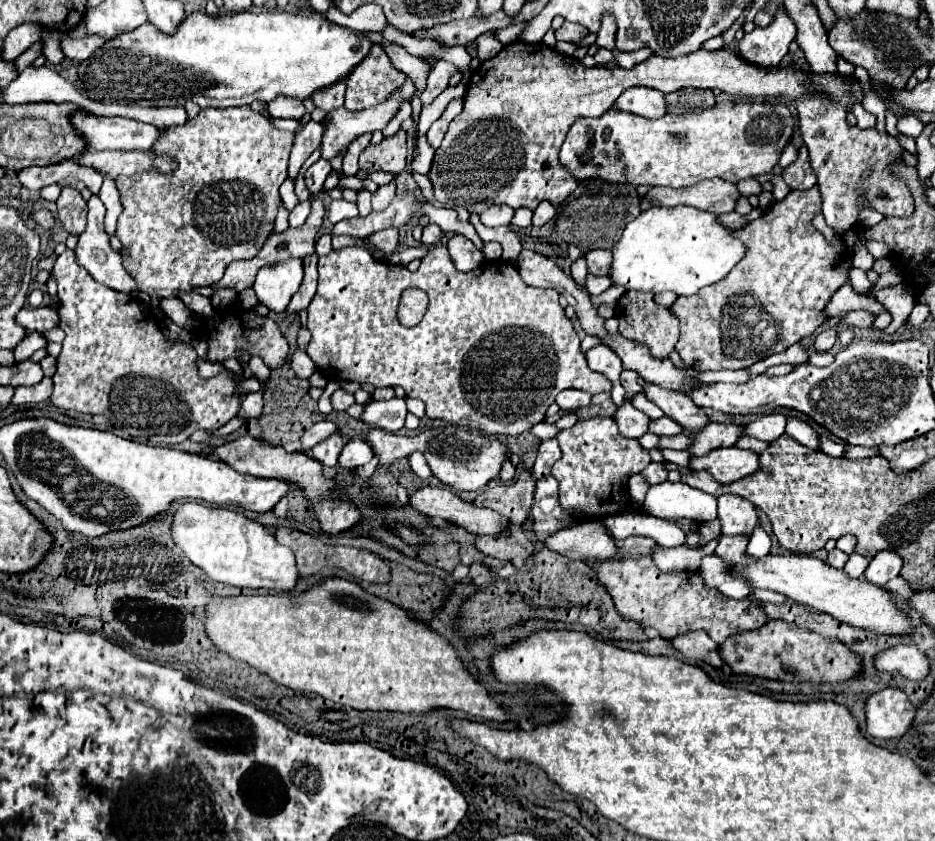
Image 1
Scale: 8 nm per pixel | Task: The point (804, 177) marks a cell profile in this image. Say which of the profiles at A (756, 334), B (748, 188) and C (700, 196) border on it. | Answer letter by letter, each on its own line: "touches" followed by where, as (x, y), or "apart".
A: touches (803, 189)
B: apart
C: apart

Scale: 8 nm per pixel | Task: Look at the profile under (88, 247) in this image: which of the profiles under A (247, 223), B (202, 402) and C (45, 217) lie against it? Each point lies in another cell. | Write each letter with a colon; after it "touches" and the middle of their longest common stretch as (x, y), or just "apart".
A: touches (129, 274)
B: touches (98, 281)
C: apart

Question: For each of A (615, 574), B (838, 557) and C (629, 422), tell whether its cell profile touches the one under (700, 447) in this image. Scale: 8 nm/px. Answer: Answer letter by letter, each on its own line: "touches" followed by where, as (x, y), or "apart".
A: apart
B: apart
C: apart

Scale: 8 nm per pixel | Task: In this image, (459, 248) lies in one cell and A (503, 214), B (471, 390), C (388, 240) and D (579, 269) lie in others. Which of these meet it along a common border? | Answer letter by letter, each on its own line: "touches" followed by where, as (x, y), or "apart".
A: apart
B: touches (457, 268)
C: apart
D: apart

